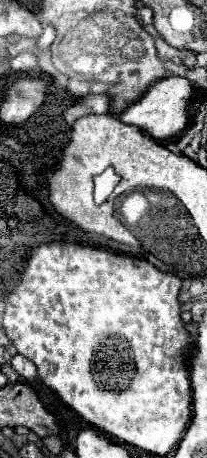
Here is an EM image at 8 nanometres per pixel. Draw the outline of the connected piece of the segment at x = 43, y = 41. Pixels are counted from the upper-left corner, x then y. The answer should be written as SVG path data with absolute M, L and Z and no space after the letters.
M46 26L44 28L44 34L38 38L38 42L36 42L36 50L38 52L44 52L44 50L48 50L48 46L54 42L54 28L52 26Z

